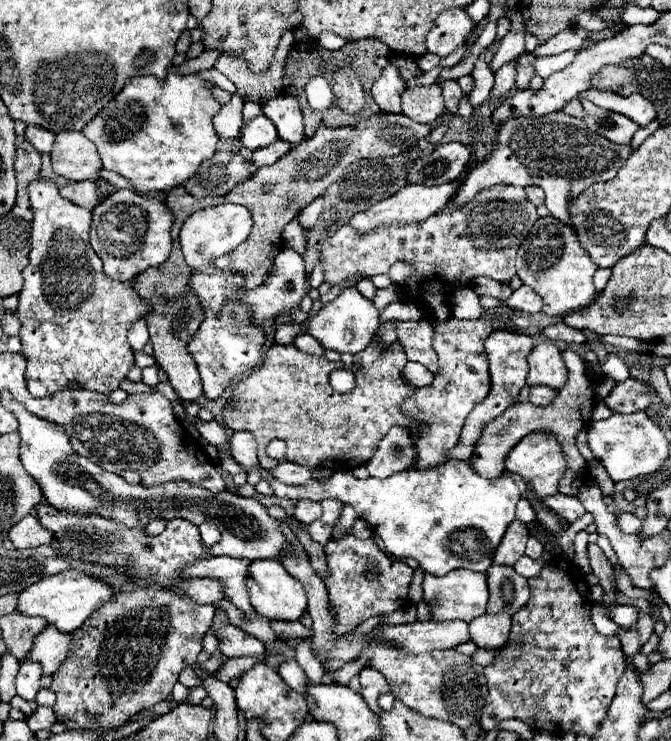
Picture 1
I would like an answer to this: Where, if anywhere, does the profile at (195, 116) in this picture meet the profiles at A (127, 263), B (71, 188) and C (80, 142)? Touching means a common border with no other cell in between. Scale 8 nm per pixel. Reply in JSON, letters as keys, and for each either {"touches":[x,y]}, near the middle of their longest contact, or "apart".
{"A":{"touches":[139,192]},"B":"apart","C":{"touches":[94,146]}}

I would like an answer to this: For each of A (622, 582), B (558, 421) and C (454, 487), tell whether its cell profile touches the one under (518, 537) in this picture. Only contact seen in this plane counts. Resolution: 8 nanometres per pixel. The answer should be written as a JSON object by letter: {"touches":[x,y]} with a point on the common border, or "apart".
{"A":"apart","B":"apart","C":{"touches":[501,540]}}

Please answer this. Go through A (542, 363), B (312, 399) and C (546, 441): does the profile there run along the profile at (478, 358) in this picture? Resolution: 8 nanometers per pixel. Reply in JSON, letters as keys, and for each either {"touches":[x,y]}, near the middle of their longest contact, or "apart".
{"A":"apart","B":{"touches":[409,416]},"C":"apart"}

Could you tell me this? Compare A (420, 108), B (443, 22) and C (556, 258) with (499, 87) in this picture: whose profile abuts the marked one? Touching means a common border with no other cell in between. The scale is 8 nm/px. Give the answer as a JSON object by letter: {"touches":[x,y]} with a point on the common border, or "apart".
{"A":"apart","B":"apart","C":"apart"}

